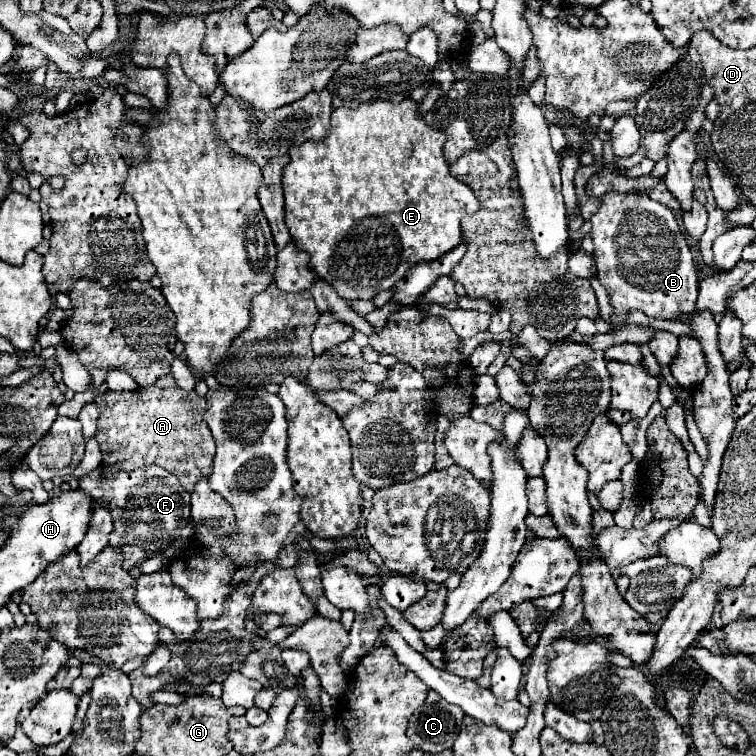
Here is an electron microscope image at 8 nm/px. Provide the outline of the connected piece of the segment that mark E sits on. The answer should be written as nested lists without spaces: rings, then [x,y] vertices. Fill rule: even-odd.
[[[375,99],[375,101],[367,101],[361,103],[357,109],[347,109],[347,107],[339,107],[331,113],[331,131],[325,137],[323,143],[305,143],[299,147],[289,149],[289,165],[283,169],[283,193],[285,193],[285,223],[287,229],[295,241],[295,245],[303,251],[309,253],[309,267],[321,277],[325,279],[329,285],[333,285],[333,289],[339,293],[339,297],[343,299],[373,299],[379,291],[391,289],[397,281],[401,281],[401,277],[405,277],[405,273],[419,261],[435,261],[441,255],[445,255],[449,249],[453,249],[455,245],[461,243],[463,233],[461,233],[461,219],[467,213],[475,213],[479,209],[479,203],[473,195],[473,191],[463,183],[453,179],[453,175],[449,173],[449,163],[443,155],[443,143],[445,143],[445,133],[429,127],[421,115],[417,113],[417,109],[407,107],[407,101],[403,103],[391,103],[391,101],[383,101],[383,99]]]

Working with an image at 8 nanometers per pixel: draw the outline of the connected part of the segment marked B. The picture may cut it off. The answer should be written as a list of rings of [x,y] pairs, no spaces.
[[[609,189],[605,195],[599,197],[599,201],[601,201],[599,209],[589,219],[591,221],[589,233],[595,245],[593,259],[597,267],[597,279],[605,287],[609,295],[609,303],[613,307],[609,325],[611,327],[625,325],[627,315],[631,311],[643,311],[647,317],[653,319],[677,319],[679,315],[695,311],[697,293],[699,293],[699,271],[673,211],[649,199],[645,191],[621,193]]]

